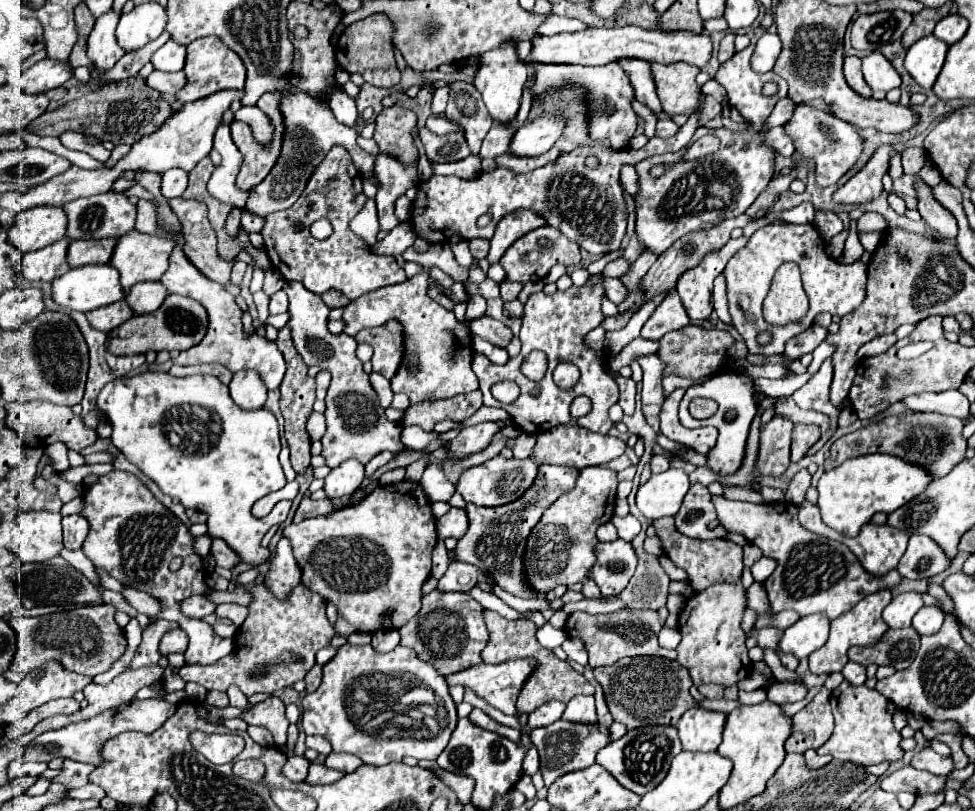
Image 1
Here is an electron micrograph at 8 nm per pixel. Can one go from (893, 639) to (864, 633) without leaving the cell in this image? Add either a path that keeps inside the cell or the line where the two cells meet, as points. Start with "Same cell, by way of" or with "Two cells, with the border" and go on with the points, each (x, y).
Two cells, with the border (848, 660), (847, 653), (851, 647), (873, 646), (876, 642), (880, 641), (884, 632), (889, 629)

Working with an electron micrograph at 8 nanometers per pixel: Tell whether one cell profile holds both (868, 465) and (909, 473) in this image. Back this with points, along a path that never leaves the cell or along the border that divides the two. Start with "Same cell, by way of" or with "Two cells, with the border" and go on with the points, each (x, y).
Same cell, by way of (888, 462)

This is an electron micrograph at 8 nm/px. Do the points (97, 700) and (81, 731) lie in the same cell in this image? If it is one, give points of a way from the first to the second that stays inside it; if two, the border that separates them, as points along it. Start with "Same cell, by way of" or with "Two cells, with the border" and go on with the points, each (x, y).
Two cells, with the border (60, 728), (65, 728), (76, 722), (89, 720), (94, 718), (94, 716), (98, 716), (98, 714), (106, 713), (108, 710), (113, 710), (136, 699)

